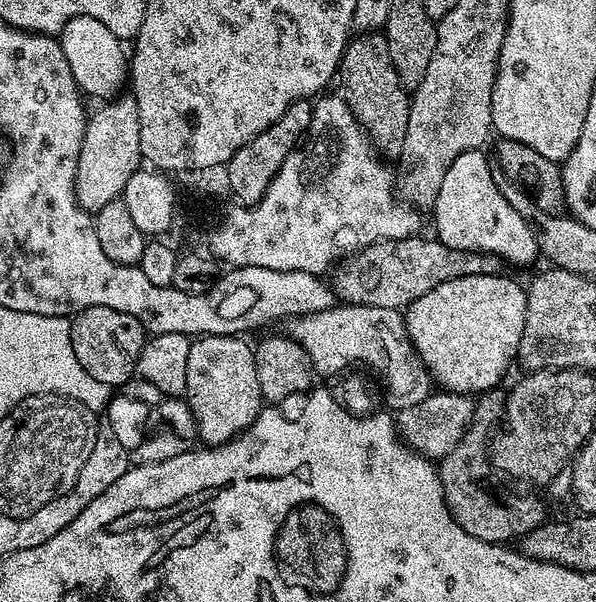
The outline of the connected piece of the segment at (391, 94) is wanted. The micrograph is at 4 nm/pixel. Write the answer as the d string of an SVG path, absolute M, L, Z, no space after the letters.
M375 31L351 36L342 52L342 62L338 65L336 77L339 82L342 80L340 95L346 100L347 107L366 134L367 141L379 154L397 158L401 154L406 134L411 94L402 85L400 76L392 65L388 43L383 34Z

